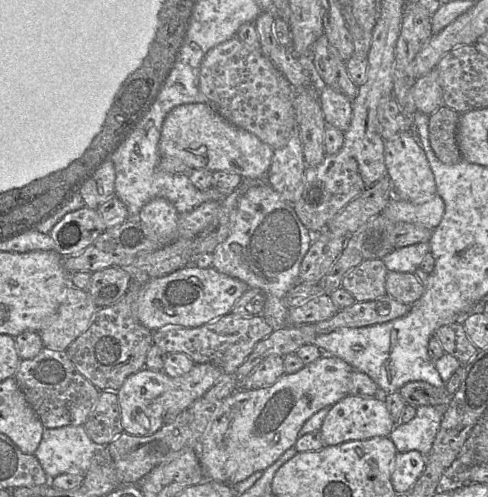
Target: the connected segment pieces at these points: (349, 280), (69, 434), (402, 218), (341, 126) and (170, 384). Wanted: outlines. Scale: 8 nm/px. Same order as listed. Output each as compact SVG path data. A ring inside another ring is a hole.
M368 259L347 272L340 287L352 294L356 301L374 300L386 294L387 273L382 259Z
M83 425L44 428L41 442L34 455L51 480L63 473L85 474L90 466L93 455L99 448L100 446L89 438Z
M436 194L432 199L420 203L412 203L394 196L380 214L395 224L413 223L434 230L441 222L444 212L444 201Z
M315 80L315 87L319 90L318 100L327 126L344 133L352 118L352 100L330 87L322 86L318 80Z
M209 363L195 364L188 373L180 377L171 377L163 370L143 367L127 377L117 391L123 431L135 436L155 433L163 425L171 423L195 400L202 397L222 374L221 369Z

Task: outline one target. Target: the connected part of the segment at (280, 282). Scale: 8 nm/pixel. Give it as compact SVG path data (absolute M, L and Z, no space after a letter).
M269 184L256 185L251 187L238 201L237 207L231 213L231 231L229 236L220 244L217 245L213 254L213 263L212 267L214 267L217 271L231 276L233 278L237 278L243 282L245 282L249 288L259 288L265 292L266 301L262 311L262 315L269 319L276 326L286 326L287 325L287 316L289 312L289 308L285 305L285 297L289 290L295 286L295 284L299 281L299 273L302 260L306 255L311 243L314 239L314 233L312 233L309 229L307 229L303 223L300 221L296 211L294 210L292 203L285 201L281 195L276 192Z

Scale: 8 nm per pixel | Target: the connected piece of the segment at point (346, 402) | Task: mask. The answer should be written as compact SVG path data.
M346 395L333 404L325 416L321 434L324 445L337 445L350 440L364 440L376 436L388 436L396 423L381 396Z

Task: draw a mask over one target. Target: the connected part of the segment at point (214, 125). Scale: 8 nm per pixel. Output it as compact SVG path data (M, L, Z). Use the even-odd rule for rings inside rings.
M189 103L174 108L165 118L159 152L163 158L180 159L191 169L227 171L244 179L259 179L265 178L274 150L254 134L230 123L208 103Z

